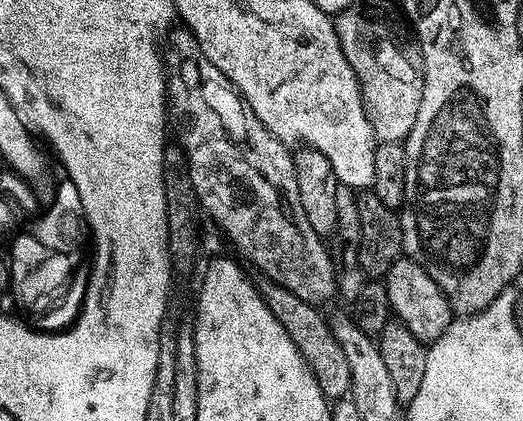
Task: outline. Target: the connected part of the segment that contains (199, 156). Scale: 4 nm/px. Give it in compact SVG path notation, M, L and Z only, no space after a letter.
M183 26L173 27L167 33L166 52L168 90L166 112L176 123L180 135L179 147L184 150L186 174L196 191L199 207L224 231L224 236L249 260L265 280L298 294L302 302L324 306L327 300L336 300L336 266L325 241L306 222L302 198L298 198L296 161L289 145L276 140L240 97L236 87L222 74L198 46L194 34Z

